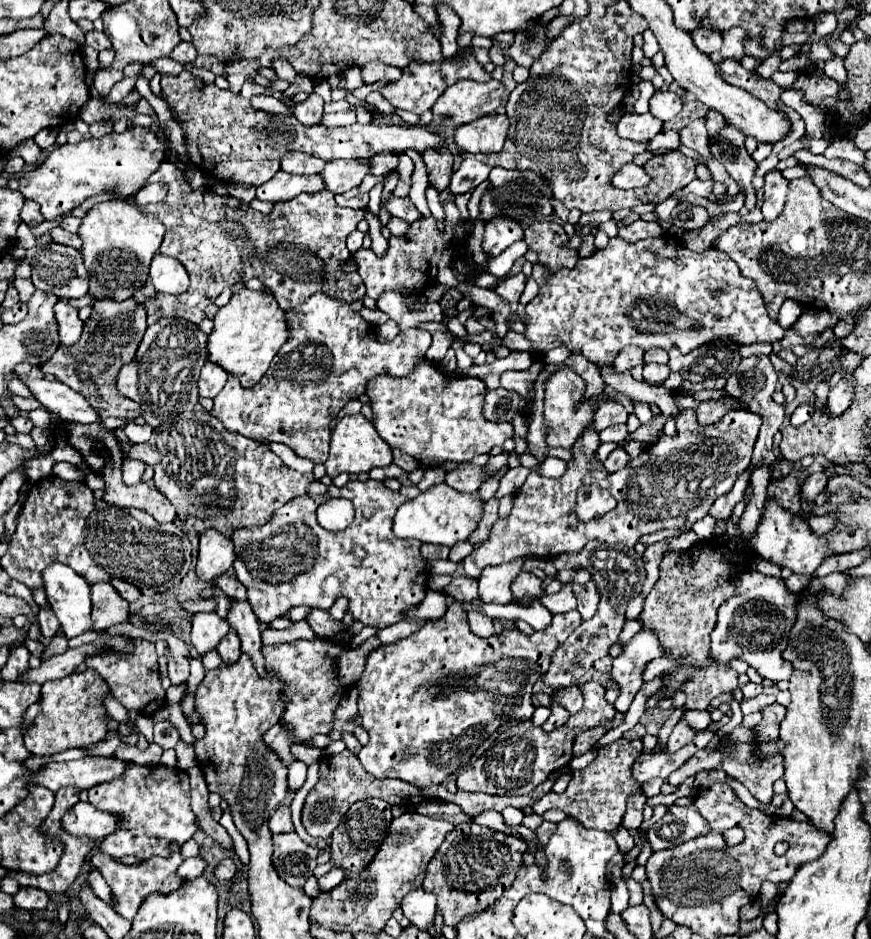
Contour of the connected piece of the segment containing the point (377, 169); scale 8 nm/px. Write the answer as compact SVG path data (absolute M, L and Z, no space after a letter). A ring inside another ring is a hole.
M380 153L380 155L374 155L368 159L372 163L372 175L384 175L384 173L390 173L396 169L396 153Z

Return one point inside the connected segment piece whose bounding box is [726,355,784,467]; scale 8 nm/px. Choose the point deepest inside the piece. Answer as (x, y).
(754, 382)

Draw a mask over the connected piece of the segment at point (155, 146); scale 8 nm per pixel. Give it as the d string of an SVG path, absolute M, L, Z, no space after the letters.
M152 125L148 129L140 129L140 127L136 129L134 127L134 129L128 129L122 135L110 133L110 135L102 137L102 139L88 139L88 141L82 139L78 145L68 145L66 143L66 145L54 149L42 165L38 165L36 169L22 175L18 179L18 183L20 183L18 191L26 199L32 199L32 201L40 203L42 215L48 221L52 221L54 217L58 217L58 215L62 215L62 213L66 213L66 211L70 211L74 207L78 207L84 199L88 199L92 195L98 195L102 191L118 191L120 197L132 195L144 185L144 181L158 169L158 163L164 159L164 145L156 137L158 129L160 127L156 127L156 125Z

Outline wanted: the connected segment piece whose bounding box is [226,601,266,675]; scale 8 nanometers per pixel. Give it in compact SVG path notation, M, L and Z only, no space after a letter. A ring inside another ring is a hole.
M232 601L232 609L226 619L242 641L242 653L250 655L250 659L260 675L266 675L266 667L264 667L264 659L262 659L260 623L258 623L258 617L254 615L252 607L248 605L248 601L244 601L244 603Z

